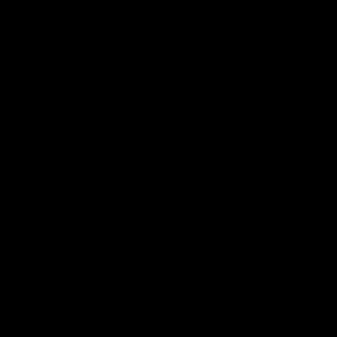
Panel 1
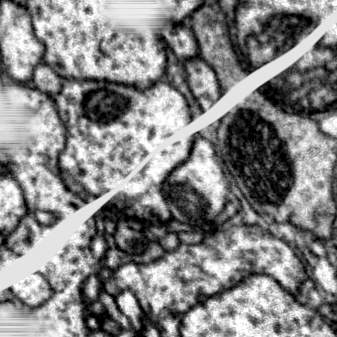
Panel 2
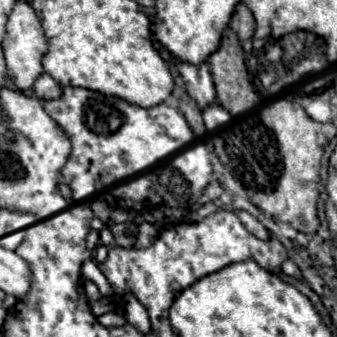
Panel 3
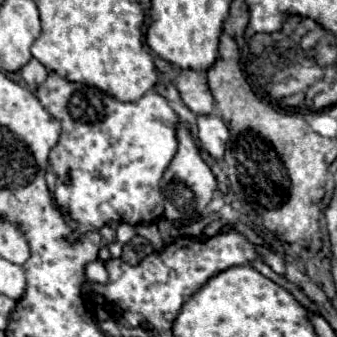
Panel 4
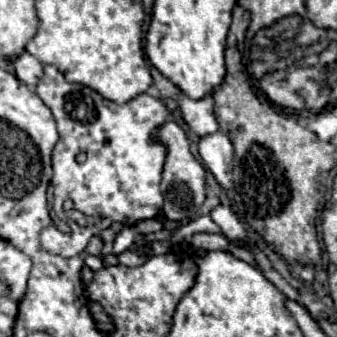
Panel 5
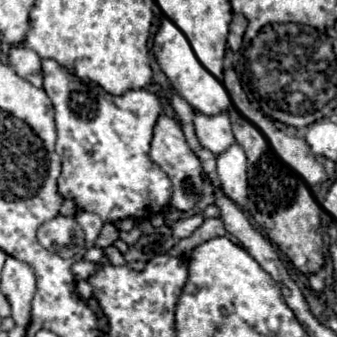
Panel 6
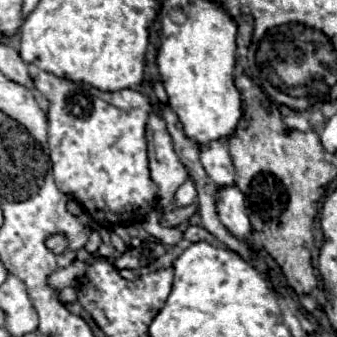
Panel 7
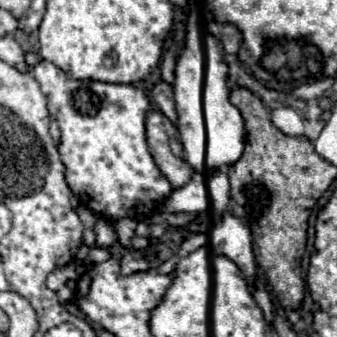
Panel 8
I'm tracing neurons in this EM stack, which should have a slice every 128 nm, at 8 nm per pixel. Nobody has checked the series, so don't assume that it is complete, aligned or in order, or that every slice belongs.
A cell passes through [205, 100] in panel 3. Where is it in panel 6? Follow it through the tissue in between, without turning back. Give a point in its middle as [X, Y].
[213, 132]

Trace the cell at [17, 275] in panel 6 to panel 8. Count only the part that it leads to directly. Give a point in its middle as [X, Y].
[24, 323]

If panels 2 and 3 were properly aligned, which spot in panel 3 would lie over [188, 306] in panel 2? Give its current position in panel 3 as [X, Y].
[178, 290]

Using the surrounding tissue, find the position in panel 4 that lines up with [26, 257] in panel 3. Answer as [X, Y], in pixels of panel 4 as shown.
[29, 263]

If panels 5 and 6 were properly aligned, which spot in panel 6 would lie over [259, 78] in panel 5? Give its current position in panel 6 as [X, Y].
[252, 84]

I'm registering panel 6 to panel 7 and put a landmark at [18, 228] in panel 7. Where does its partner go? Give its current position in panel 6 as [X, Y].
[20, 226]

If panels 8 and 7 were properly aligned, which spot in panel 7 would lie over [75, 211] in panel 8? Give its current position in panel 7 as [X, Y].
[70, 212]

